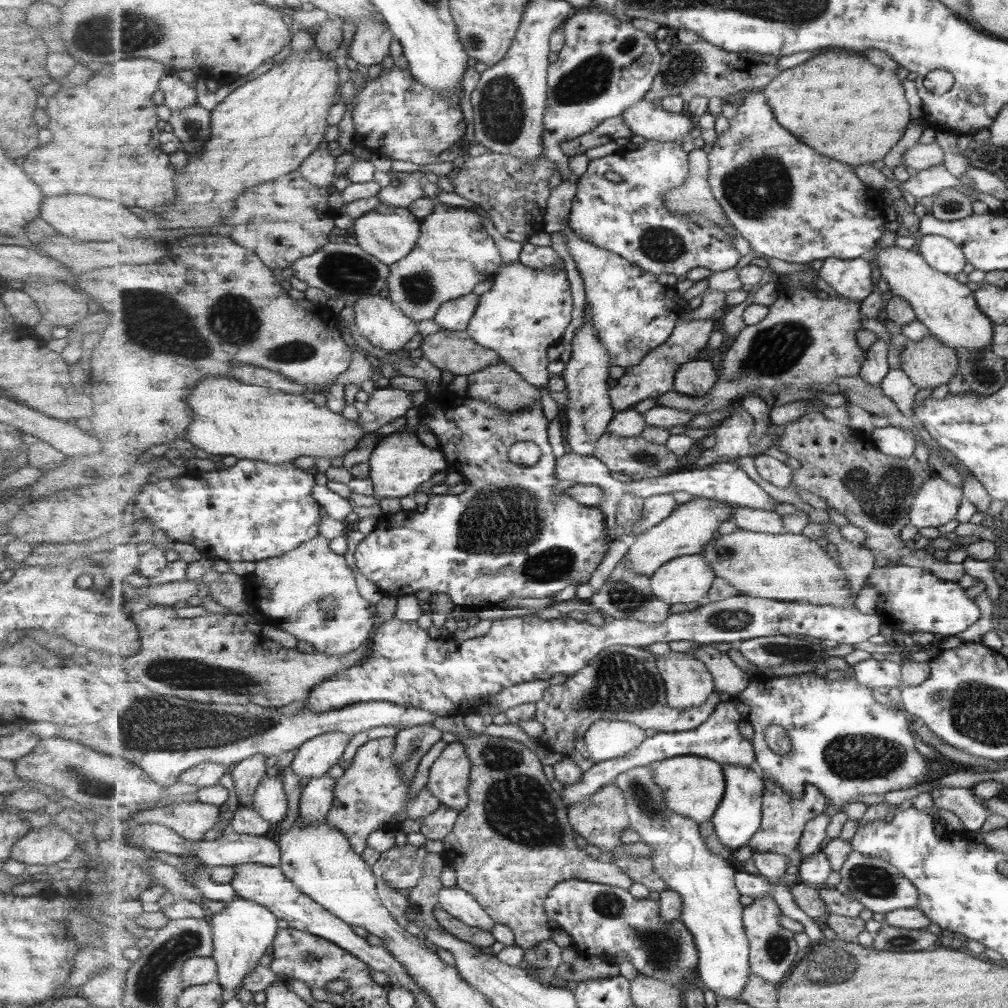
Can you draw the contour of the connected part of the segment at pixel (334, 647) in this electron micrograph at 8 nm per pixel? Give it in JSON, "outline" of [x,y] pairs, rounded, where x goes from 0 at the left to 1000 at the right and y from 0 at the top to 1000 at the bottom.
{"outline":[[[315,534],[299,541],[283,551],[254,558],[250,569],[241,572],[247,599],[264,611],[267,618],[291,629],[297,636],[309,638],[315,647],[333,652],[353,646],[359,639],[366,638],[373,624],[372,599],[358,591],[354,583],[354,567],[342,552],[330,548],[326,536]]]}

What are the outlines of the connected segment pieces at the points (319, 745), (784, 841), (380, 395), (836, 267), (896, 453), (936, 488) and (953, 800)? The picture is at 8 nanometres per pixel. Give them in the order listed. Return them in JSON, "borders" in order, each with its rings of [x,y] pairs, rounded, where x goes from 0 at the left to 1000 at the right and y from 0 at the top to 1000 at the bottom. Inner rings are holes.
{"borders":[[[[324,726],[307,734],[293,745],[290,763],[301,772],[316,772],[322,770],[328,760],[335,758],[346,740],[350,729],[342,726]]],[[[759,772],[758,805],[756,806],[756,818],[754,823],[746,829],[743,840],[747,845],[770,845],[781,848],[784,857],[794,859],[798,855],[798,848],[794,846],[793,834],[801,816],[814,811],[821,803],[821,791],[808,778],[800,778],[797,790],[785,790],[772,776]]],[[[388,383],[375,384],[366,392],[356,418],[361,428],[366,431],[374,429],[392,415],[409,414],[412,408],[407,388]]],[[[824,255],[816,258],[812,272],[830,292],[854,299],[868,288],[864,278],[866,266],[864,258],[857,256],[836,258]]],[[[880,423],[869,425],[865,430],[865,436],[874,448],[888,454],[902,454],[906,452],[911,438],[909,433],[896,425]]],[[[927,471],[926,474],[920,475],[917,478],[917,482],[913,484],[909,495],[906,497],[902,507],[903,520],[910,525],[930,525],[930,523],[948,515],[955,495],[955,486],[953,483],[947,482],[942,476],[938,476],[938,474]]],[[[936,781],[926,783],[923,790],[928,804],[946,807],[956,817],[959,824],[972,824],[981,809],[980,802],[973,800],[970,790],[964,782]]]]}

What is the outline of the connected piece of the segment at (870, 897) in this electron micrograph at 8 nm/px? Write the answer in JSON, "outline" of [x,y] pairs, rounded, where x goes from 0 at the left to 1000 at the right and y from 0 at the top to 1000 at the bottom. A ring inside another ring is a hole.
{"outline":[[[846,844],[832,864],[834,874],[846,890],[855,895],[865,905],[881,906],[894,901],[906,901],[912,897],[912,882],[893,863],[879,853]]]}

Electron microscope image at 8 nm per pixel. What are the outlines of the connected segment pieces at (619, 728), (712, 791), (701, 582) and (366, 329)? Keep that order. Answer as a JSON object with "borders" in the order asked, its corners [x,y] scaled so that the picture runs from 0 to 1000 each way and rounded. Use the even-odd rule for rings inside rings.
{"borders":[[[[592,714],[578,730],[590,758],[623,749],[641,732],[639,722],[617,714]]],[[[671,750],[646,759],[649,774],[659,784],[659,795],[670,807],[691,816],[706,814],[720,785],[718,760],[697,750]]],[[[696,550],[676,552],[646,572],[647,585],[661,599],[698,598],[707,582],[709,565]]],[[[361,294],[349,301],[351,321],[357,331],[382,350],[392,353],[414,331],[414,318],[404,313],[387,296]]]]}

